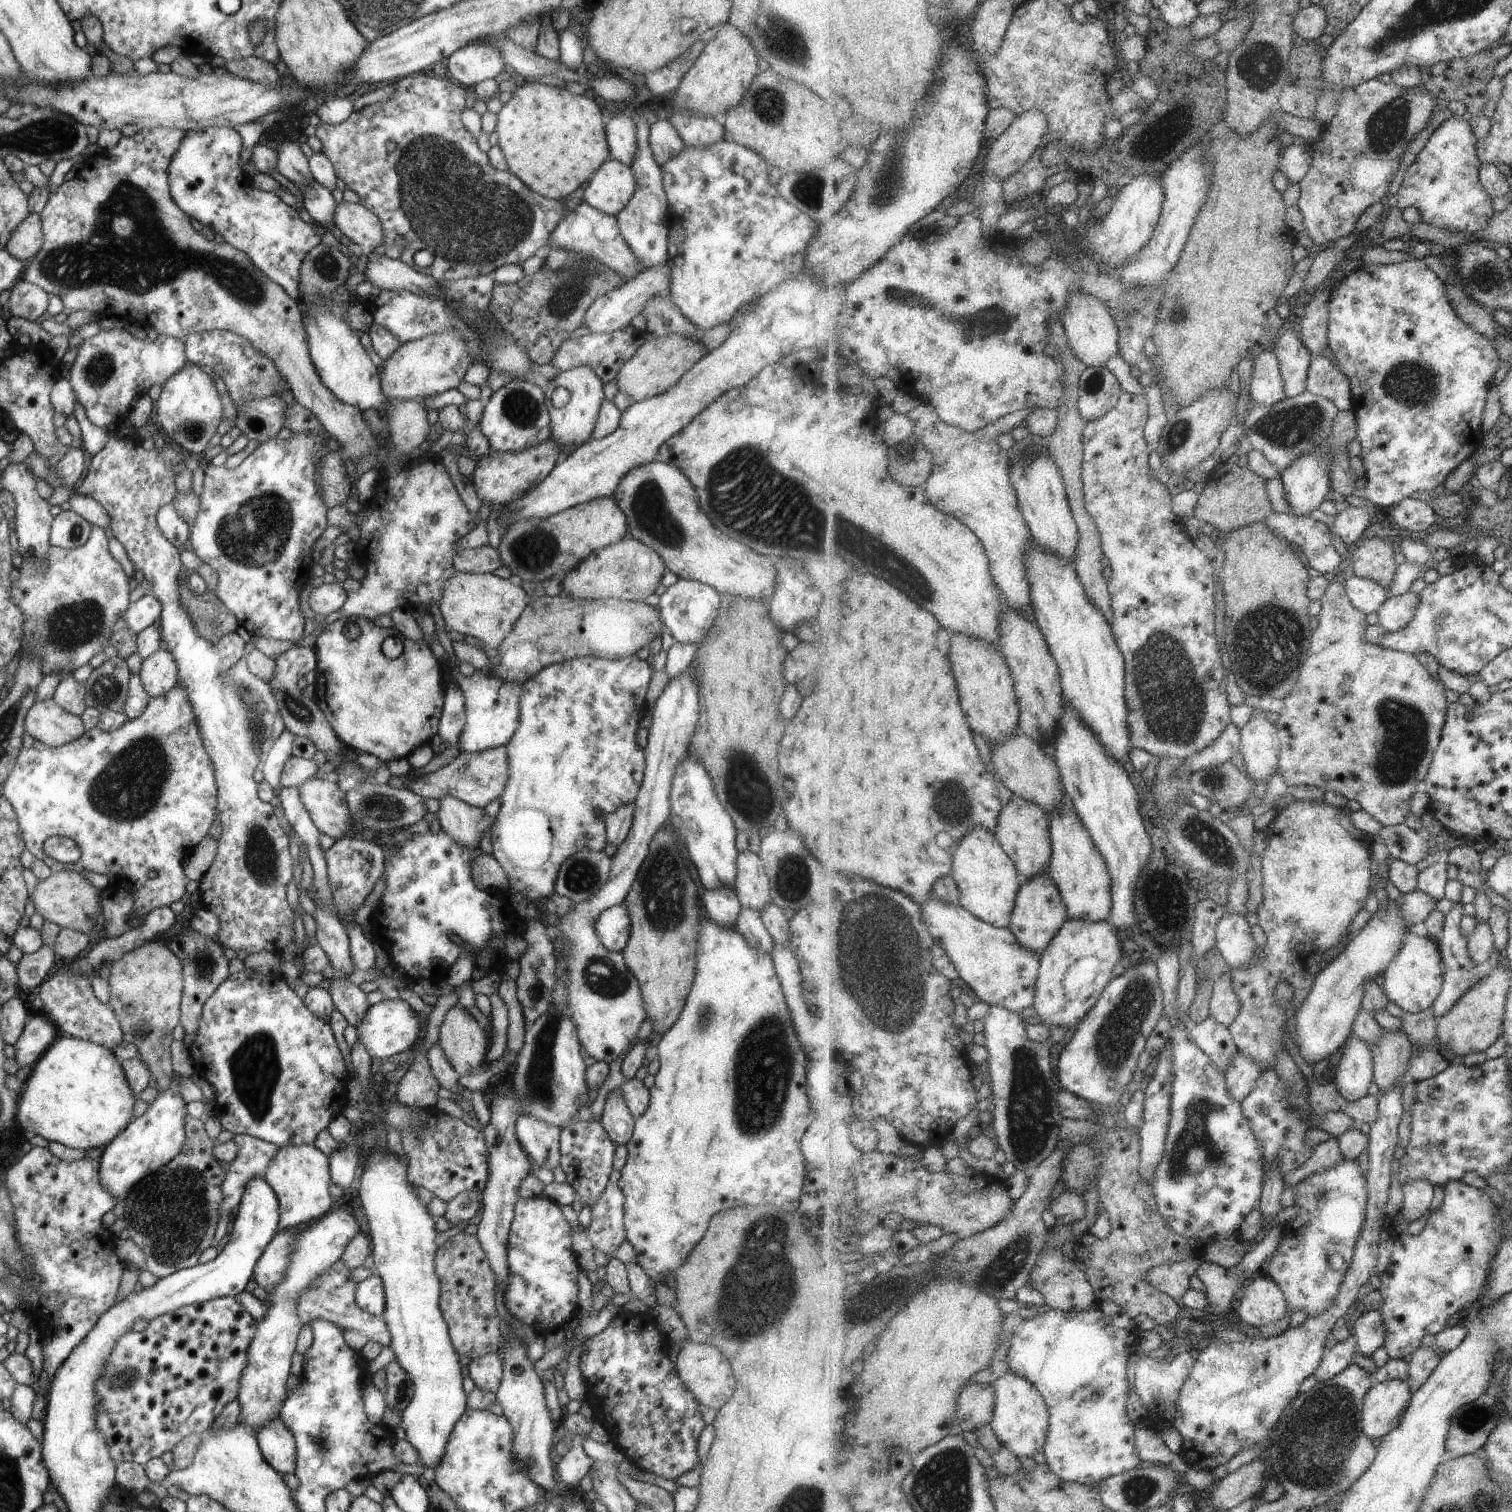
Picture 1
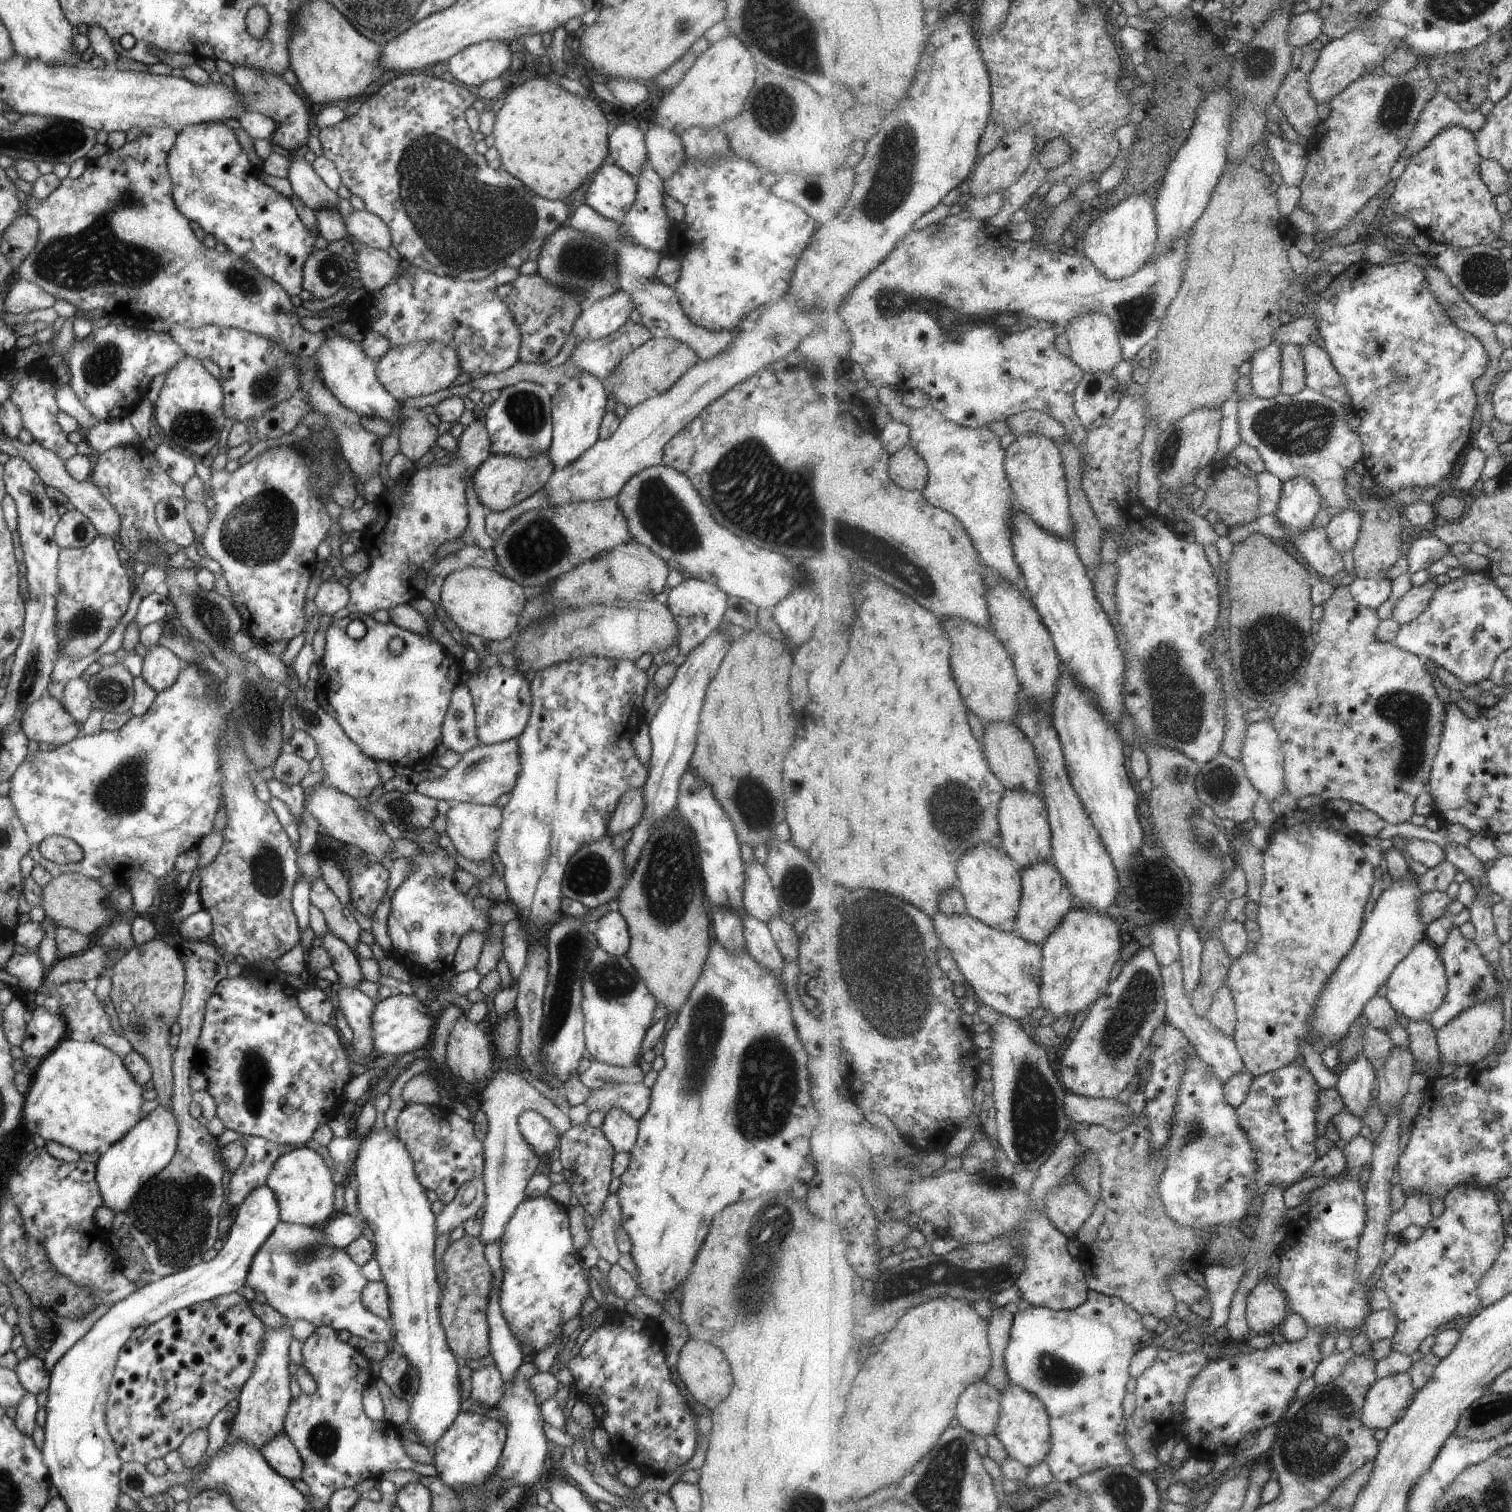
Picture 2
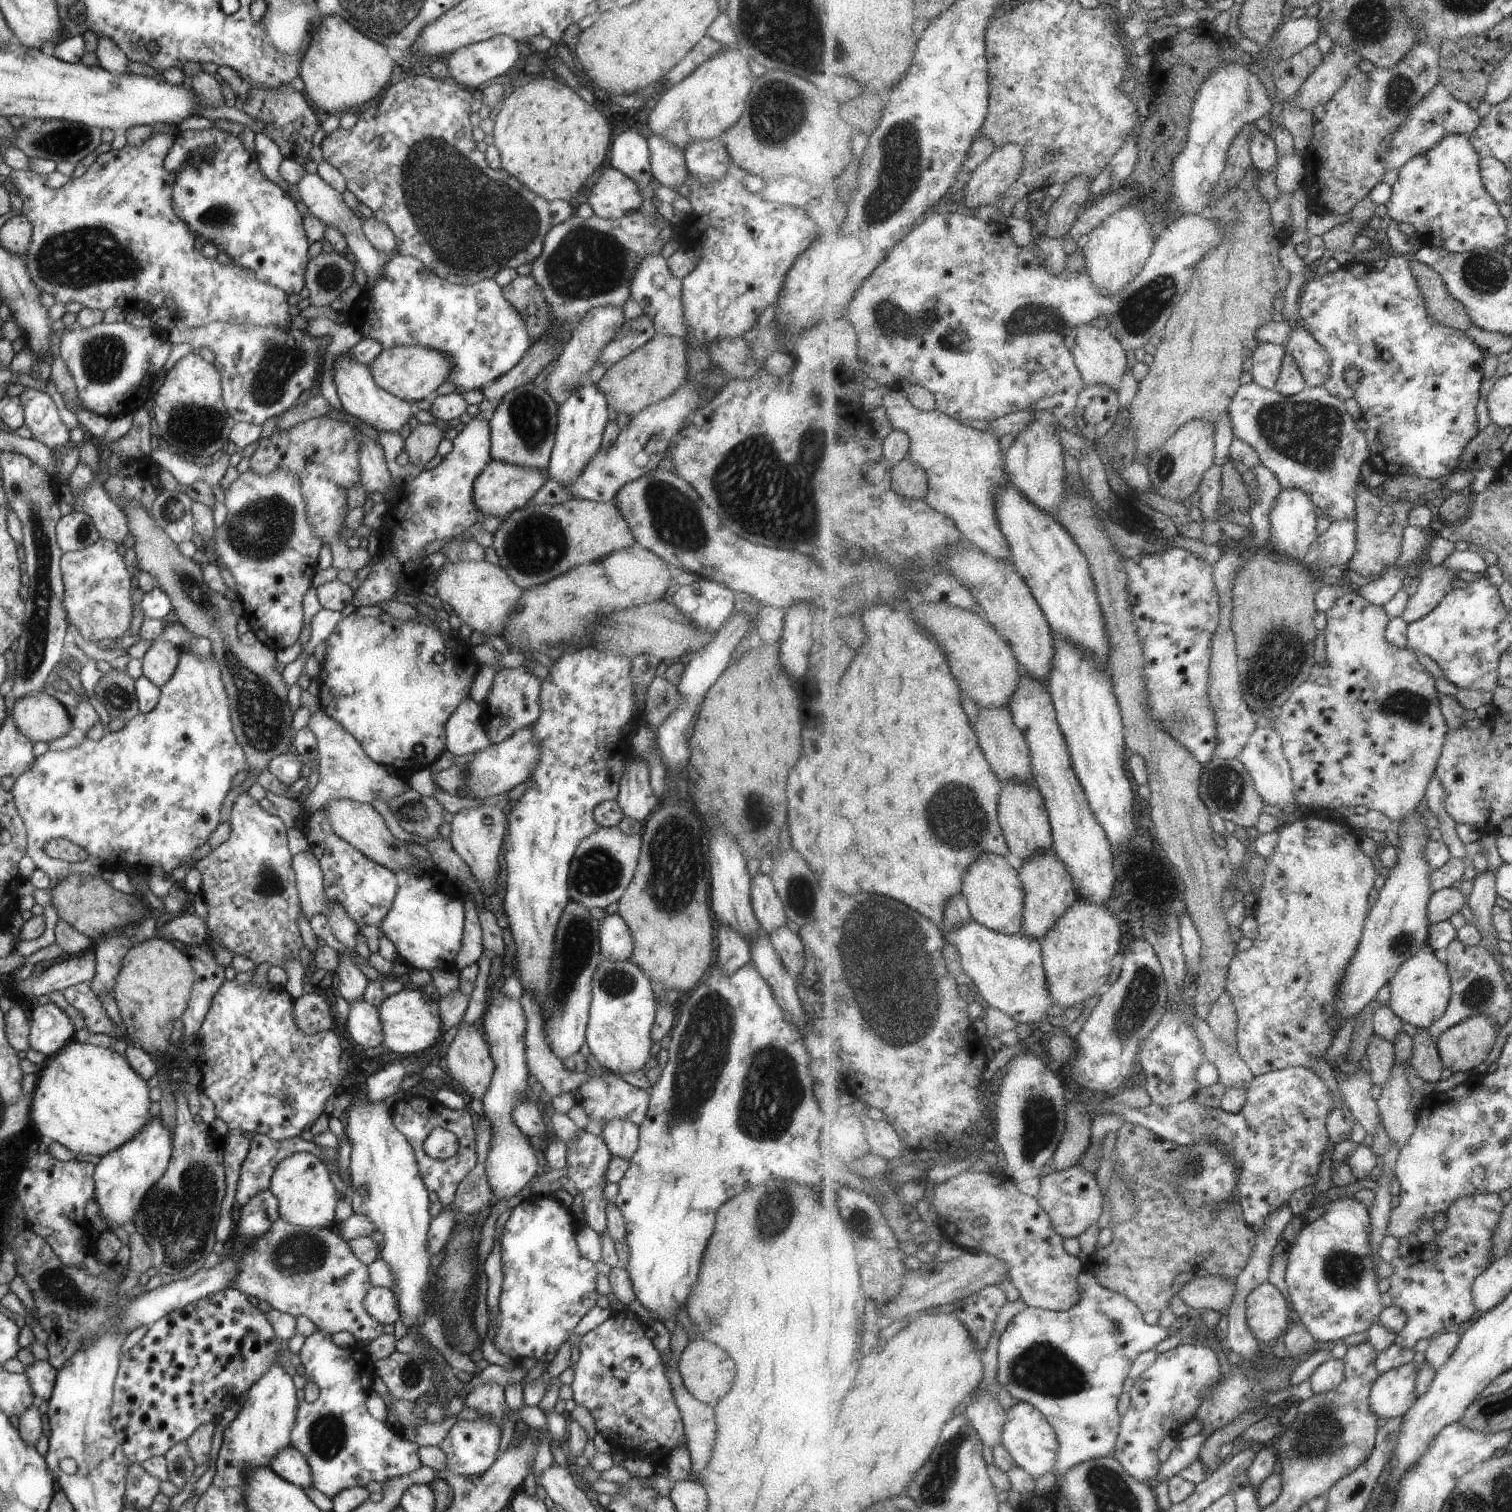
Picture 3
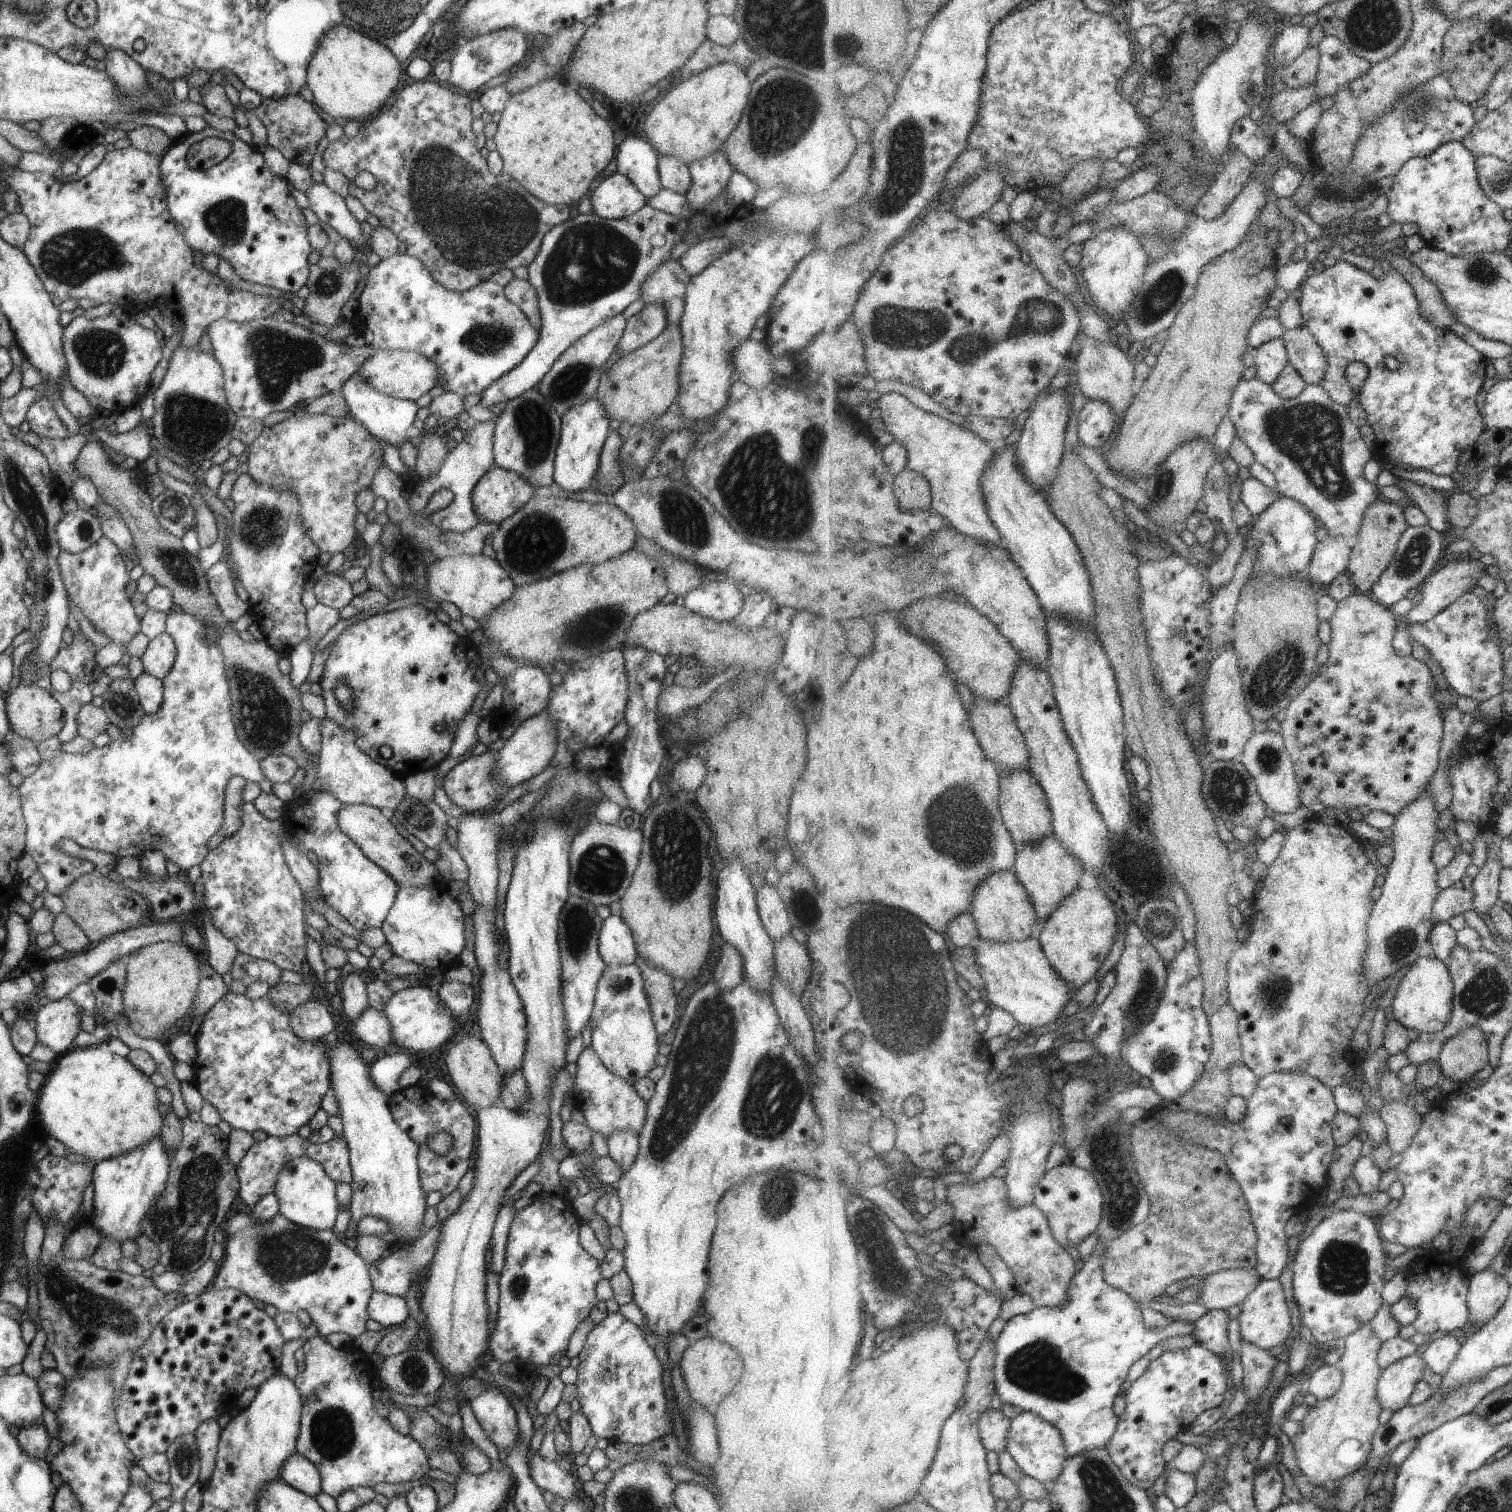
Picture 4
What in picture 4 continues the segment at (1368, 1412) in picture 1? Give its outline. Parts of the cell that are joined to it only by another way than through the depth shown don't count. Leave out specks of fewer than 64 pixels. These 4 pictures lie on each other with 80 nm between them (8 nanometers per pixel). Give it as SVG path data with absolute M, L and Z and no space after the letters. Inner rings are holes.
M1413 1353L1411 1356L1382 1369L1382 1377L1378 1382L1378 1397L1382 1407L1392 1410L1395 1414L1398 1410L1409 1406L1411 1395L1415 1392L1416 1386L1423 1380L1423 1368L1427 1368L1428 1364L1423 1358L1423 1353Z

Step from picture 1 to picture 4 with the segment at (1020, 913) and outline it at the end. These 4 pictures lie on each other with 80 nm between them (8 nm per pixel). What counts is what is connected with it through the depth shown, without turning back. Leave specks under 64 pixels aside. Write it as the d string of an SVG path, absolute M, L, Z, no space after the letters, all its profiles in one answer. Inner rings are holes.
M1055 834L1046 841L1037 841L1034 845L1025 845L1018 849L1013 870L1030 894L1040 927L1078 888L1079 880L1084 873L1083 865L1064 847L1063 842Z

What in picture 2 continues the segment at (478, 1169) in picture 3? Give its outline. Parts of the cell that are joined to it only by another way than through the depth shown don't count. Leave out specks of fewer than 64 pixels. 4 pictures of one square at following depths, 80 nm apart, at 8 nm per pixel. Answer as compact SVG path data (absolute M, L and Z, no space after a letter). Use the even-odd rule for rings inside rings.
M479 1177L460 1184L453 1200L443 1205L441 1212L435 1217L436 1236L450 1233L463 1220L472 1218L475 1212L484 1205L485 1195L484 1182Z

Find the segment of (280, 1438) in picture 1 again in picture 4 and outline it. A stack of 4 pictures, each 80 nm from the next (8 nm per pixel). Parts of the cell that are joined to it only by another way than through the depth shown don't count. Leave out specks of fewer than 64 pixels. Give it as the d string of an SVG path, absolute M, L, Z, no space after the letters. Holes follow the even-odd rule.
M295 1451L280 1469L280 1478L287 1485L313 1497L321 1491L320 1476L316 1466Z

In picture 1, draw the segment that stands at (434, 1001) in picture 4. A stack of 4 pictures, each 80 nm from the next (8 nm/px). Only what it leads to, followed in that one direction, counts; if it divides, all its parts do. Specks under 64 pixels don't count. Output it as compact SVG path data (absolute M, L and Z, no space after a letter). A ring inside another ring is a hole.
M382 999L373 1005L369 1005L359 1020L357 1027L354 1027L359 1041L364 1049L367 1049L370 1057L385 1060L393 1054L397 1054L409 1046L416 1044L424 1032L424 1023L416 1015L416 1012L409 1007L407 1000Z

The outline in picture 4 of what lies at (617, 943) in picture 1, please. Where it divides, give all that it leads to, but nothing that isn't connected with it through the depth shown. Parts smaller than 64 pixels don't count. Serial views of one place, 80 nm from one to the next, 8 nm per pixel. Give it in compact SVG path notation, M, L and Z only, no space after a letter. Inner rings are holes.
M609 915L598 932L598 951L605 965L628 965L638 955L630 928L621 916Z

